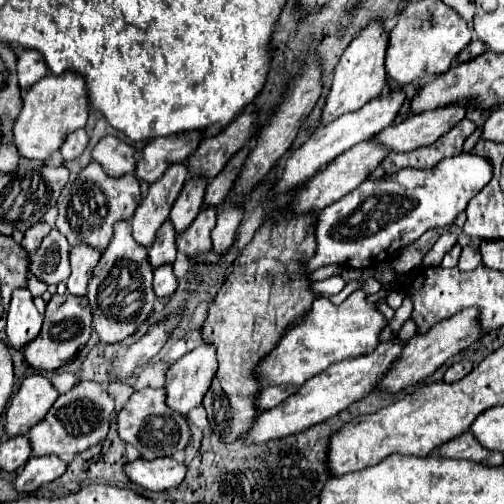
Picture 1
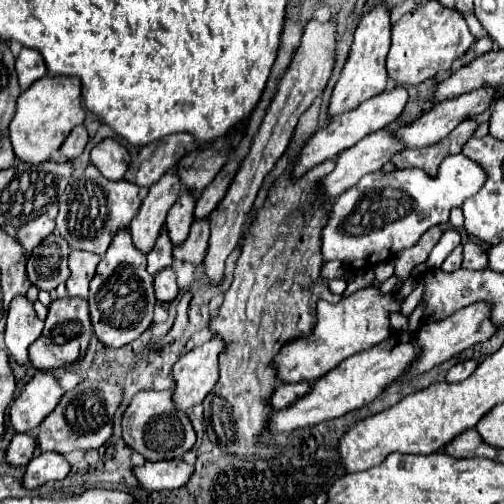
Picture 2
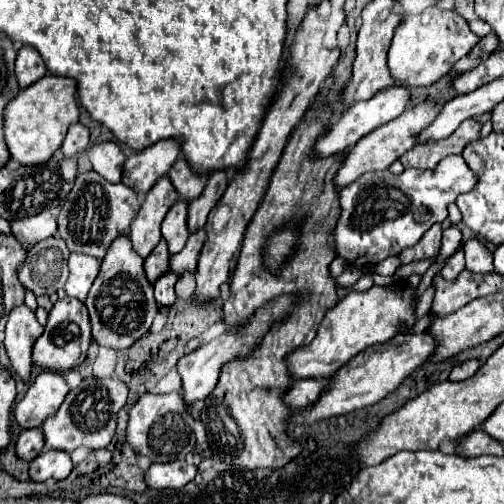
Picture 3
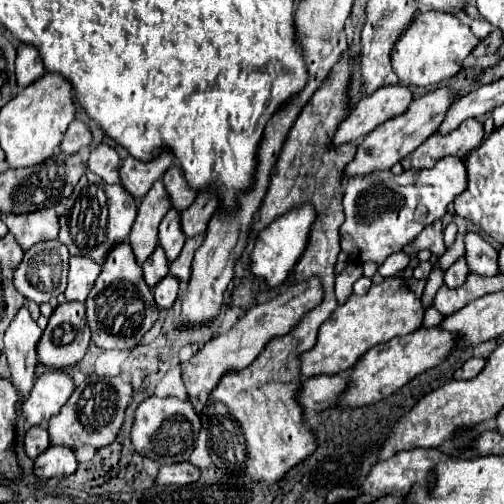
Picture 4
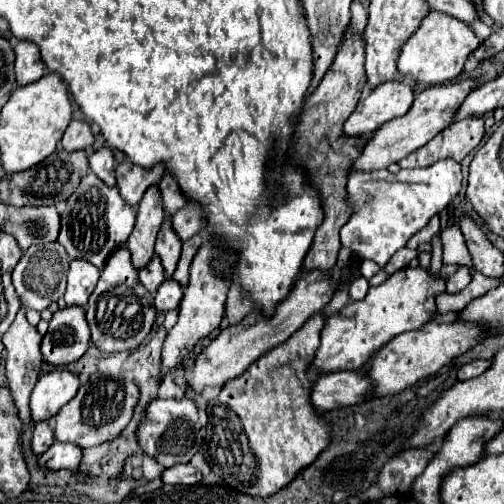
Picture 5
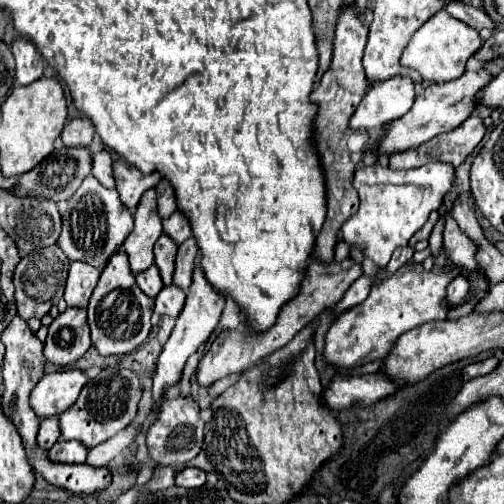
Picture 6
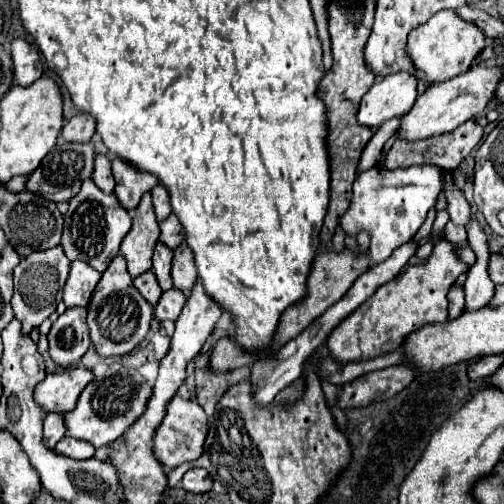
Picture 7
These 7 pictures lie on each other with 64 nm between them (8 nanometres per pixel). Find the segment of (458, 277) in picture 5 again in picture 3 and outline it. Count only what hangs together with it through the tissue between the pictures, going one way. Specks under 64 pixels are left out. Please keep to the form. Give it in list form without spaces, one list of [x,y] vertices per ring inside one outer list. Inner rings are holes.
[[[456,250],[452,256],[450,256],[450,260],[446,262],[446,266],[442,268],[442,276],[446,278],[446,280],[456,280],[456,276],[460,274],[464,270],[464,252],[462,250]]]

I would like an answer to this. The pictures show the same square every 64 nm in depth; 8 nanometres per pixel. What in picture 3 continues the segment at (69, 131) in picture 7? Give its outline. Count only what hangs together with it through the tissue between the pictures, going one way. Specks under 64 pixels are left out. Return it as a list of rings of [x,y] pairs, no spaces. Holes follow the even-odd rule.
[[[76,122],[76,124],[70,126],[70,130],[68,130],[60,150],[62,150],[64,156],[76,156],[78,152],[86,150],[88,144],[90,144],[90,132],[88,132],[88,128],[84,124]]]

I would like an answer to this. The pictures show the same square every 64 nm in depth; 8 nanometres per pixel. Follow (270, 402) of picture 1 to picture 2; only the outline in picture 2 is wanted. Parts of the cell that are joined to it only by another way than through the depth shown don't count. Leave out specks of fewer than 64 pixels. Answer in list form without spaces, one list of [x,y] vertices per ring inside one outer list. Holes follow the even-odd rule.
[[[296,382],[296,384],[278,384],[276,392],[272,394],[272,408],[280,410],[280,408],[288,408],[290,404],[294,404],[296,400],[300,400],[302,396],[306,396],[312,390],[310,382]]]

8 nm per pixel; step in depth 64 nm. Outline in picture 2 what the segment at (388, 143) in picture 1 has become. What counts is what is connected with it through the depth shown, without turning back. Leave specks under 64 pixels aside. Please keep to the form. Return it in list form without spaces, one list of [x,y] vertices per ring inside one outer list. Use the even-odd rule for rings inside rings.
[[[480,88],[476,92],[458,96],[456,100],[442,100],[430,112],[422,114],[414,124],[400,128],[396,136],[408,148],[432,146],[440,138],[446,138],[462,120],[486,112],[494,100],[496,96],[492,96],[492,88]]]

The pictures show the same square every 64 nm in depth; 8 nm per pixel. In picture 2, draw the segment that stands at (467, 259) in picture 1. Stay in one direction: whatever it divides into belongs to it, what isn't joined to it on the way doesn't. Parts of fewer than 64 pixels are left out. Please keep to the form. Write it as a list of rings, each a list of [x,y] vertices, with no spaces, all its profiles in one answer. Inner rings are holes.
[[[466,242],[464,244],[462,268],[466,268],[466,270],[484,270],[484,268],[488,268],[488,256],[486,256],[484,246],[480,246],[476,242]]]

